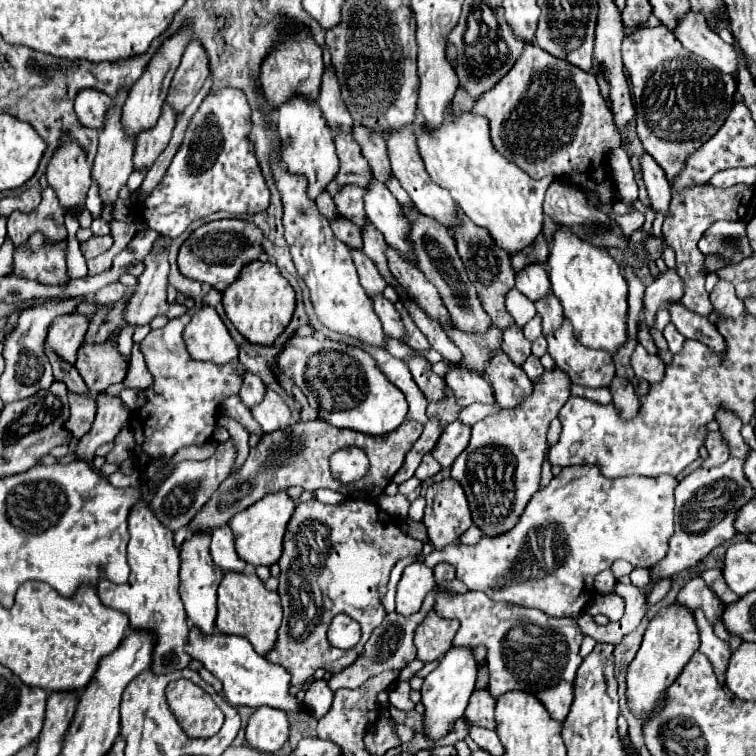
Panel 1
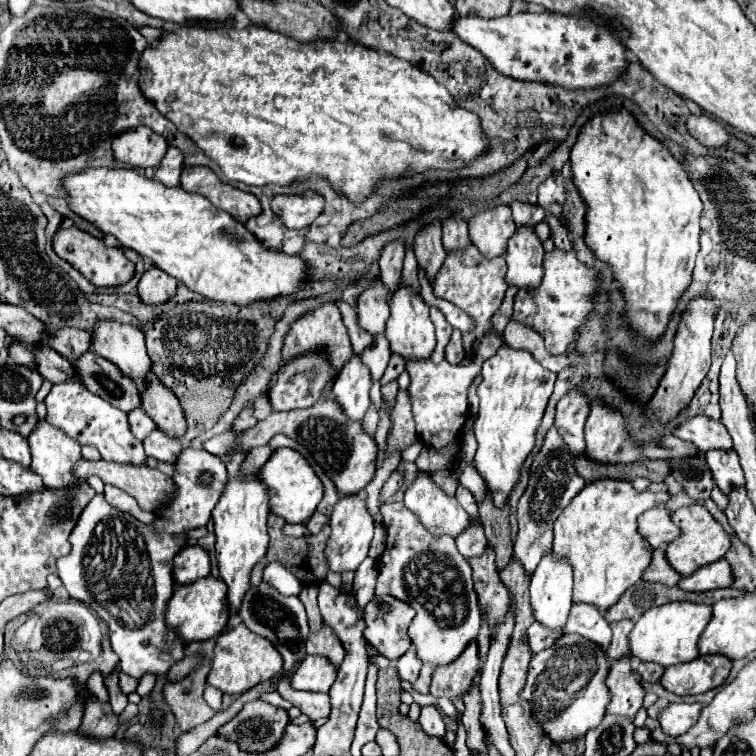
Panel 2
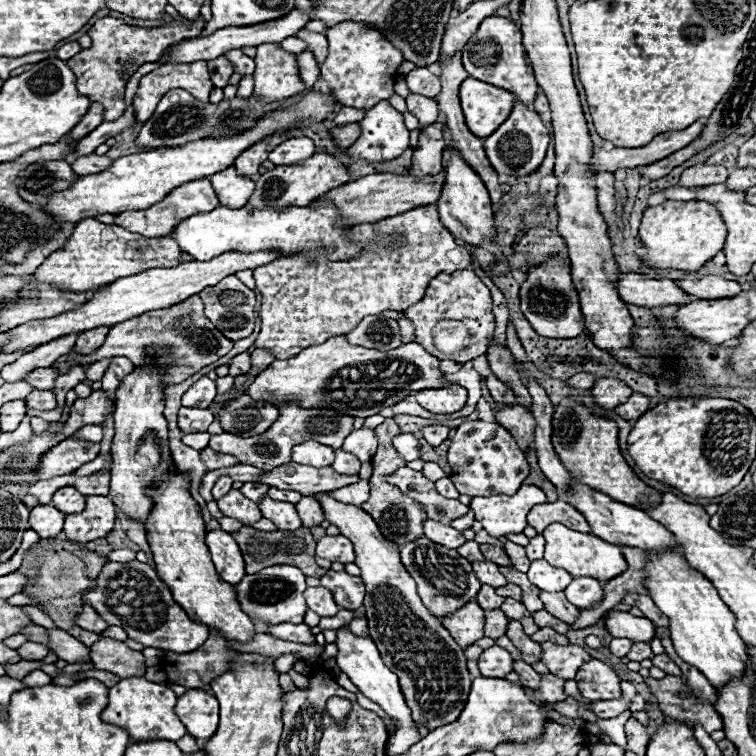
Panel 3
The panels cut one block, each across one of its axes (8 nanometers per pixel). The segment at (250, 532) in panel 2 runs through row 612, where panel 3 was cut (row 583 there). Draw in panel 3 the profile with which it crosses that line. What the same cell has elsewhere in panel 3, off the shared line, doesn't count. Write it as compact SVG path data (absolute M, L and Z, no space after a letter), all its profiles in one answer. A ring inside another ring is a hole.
M208 530L206 532L206 546L210 550L210 556L212 556L212 562L214 562L216 570L218 570L218 574L226 582L238 584L240 578L246 576L240 548L238 548L236 540L228 532L224 532L224 530Z

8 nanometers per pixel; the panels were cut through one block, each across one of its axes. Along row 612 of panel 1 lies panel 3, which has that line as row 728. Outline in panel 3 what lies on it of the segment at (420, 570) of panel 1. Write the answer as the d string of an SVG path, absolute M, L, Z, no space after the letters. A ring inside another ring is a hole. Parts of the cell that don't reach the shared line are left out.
M342 626L336 630L336 646L338 646L338 654L336 654L336 662L340 666L340 670L344 674L348 674L348 678L352 680L352 684L366 696L370 698L372 702L376 702L388 716L392 716L396 720L396 726L398 726L398 732L388 740L388 748L386 752L388 754L404 754L410 746L414 746L418 740L420 740L420 734L416 732L414 728L414 720L410 716L410 708L406 706L404 702L404 696L400 692L400 686L398 686L398 676L394 672L390 672L374 642L368 638L368 636L356 636L348 630L348 626Z

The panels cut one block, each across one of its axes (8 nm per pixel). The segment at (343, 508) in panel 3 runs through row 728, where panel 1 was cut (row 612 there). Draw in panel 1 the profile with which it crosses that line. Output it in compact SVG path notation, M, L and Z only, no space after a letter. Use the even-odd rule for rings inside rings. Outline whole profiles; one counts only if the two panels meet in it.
M430 610L424 622L416 628L416 636L414 636L414 644L418 648L416 658L422 662L440 660L452 648L452 638L458 626L460 624L456 620L444 620Z

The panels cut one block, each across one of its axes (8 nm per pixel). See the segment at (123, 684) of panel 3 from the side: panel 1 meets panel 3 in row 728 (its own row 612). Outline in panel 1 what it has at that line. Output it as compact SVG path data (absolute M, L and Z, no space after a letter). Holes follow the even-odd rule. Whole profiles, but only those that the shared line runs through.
M140 500L132 506L128 516L128 564L130 564L130 578L124 584L114 584L108 580L100 580L96 584L100 600L120 612L126 612L130 618L132 628L148 628L156 634L152 670L162 674L168 670L182 670L192 660L184 652L188 626L186 626L186 610L178 596L178 572L180 572L180 558L178 548L174 546L174 532L168 530L156 514L150 510L150 504Z

